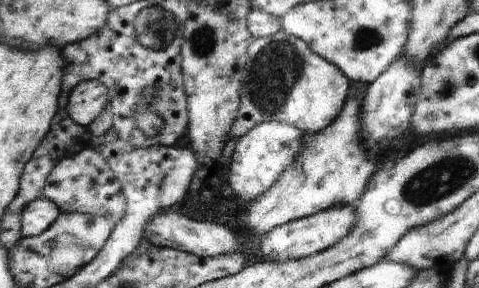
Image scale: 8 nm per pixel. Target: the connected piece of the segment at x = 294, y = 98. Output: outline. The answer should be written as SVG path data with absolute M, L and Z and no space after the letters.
M282 28L273 35L253 39L247 48L242 86L240 87L240 106L231 126L231 138L244 136L257 124L273 120L288 123L302 134L317 133L338 118L345 100L352 88L351 80L334 64L318 56L299 38L290 36Z

